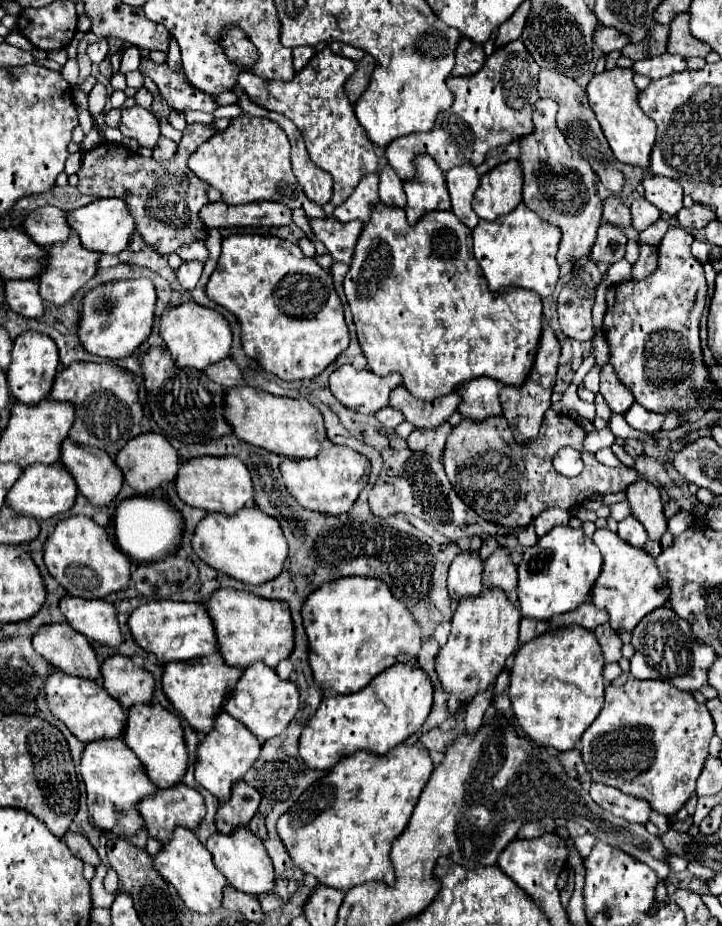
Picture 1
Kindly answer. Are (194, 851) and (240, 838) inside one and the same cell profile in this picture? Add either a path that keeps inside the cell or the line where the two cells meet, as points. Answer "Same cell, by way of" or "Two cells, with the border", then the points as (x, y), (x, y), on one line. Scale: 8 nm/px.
Two cells, with the border (205, 844), (207, 851), (212, 853), (215, 867), (222, 873), (222, 876), (225, 876), (228, 884)

